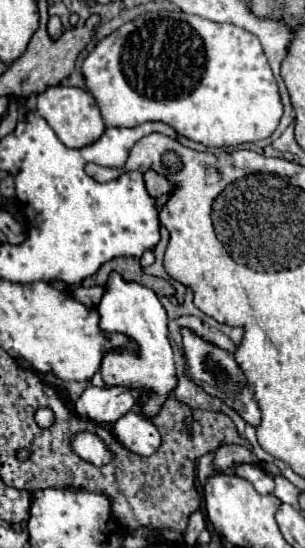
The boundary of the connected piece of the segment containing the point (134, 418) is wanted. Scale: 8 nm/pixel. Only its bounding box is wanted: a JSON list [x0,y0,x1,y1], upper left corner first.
[113,411,161,457]

